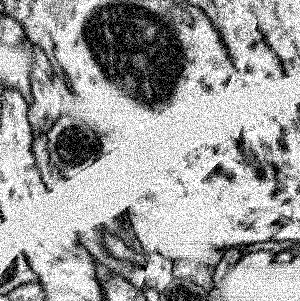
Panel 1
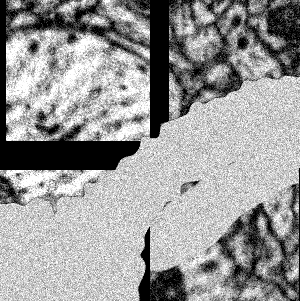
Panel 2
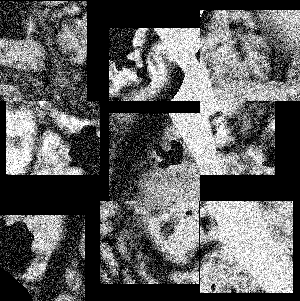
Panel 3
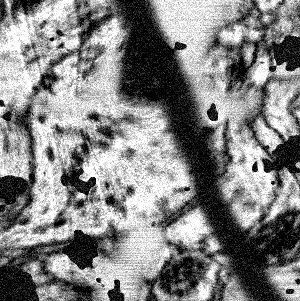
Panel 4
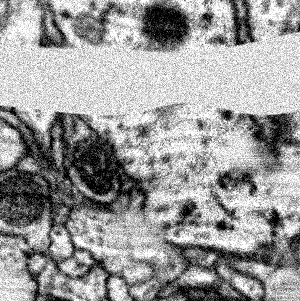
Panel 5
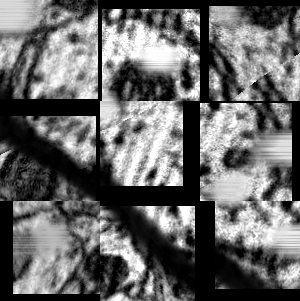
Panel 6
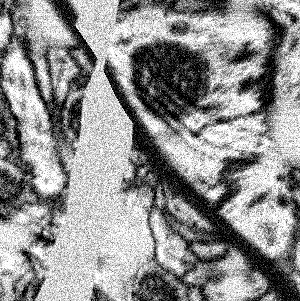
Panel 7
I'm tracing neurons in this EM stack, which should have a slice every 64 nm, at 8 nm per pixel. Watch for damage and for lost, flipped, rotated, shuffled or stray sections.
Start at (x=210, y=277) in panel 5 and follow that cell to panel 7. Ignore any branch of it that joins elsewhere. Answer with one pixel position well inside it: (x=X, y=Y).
(x=204, y=251)

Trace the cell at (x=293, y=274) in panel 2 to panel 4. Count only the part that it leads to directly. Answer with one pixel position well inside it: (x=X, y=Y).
(x=235, y=34)

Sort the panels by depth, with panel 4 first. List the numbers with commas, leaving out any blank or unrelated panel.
4, 1, 2, 7, 6, 5, 3

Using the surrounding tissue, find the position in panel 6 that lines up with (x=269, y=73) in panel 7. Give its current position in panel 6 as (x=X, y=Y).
(x=230, y=88)

